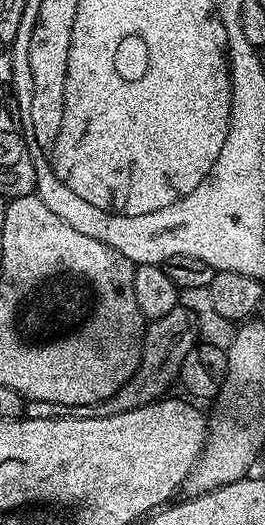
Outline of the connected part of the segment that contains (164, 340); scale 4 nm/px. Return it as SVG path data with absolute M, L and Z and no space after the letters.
M179 306L170 309L166 317L158 317L147 324L144 333L144 347L140 351L138 369L110 397L98 401L94 405L58 405L58 401L27 400L24 404L24 415L29 419L93 419L94 417L114 417L114 413L126 413L147 403L155 403L169 394L168 386L175 384L180 378L182 361L186 361L186 353L200 339L200 330L196 324L194 313Z

